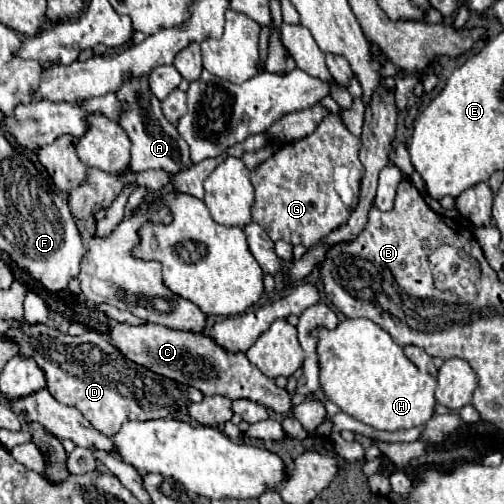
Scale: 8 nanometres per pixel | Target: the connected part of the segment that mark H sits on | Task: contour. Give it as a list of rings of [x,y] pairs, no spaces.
[[[345,319],[337,325],[337,329],[317,331],[319,345],[319,365],[321,365],[321,389],[327,393],[327,397],[339,405],[341,411],[349,413],[351,417],[363,421],[365,425],[379,429],[379,431],[401,431],[401,429],[413,429],[419,425],[425,425],[433,413],[435,413],[435,385],[437,379],[429,373],[421,373],[403,353],[403,349],[391,339],[387,331],[377,327],[369,319]]]

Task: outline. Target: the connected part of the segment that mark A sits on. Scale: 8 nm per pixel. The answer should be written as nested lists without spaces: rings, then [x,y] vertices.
[[[147,77],[143,81],[127,81],[123,89],[119,89],[117,97],[125,101],[129,107],[121,113],[119,125],[127,131],[131,139],[131,171],[145,171],[145,169],[163,169],[169,175],[175,175],[179,171],[187,171],[193,167],[189,157],[189,145],[179,137],[175,125],[169,123],[161,113],[159,99],[149,91]]]

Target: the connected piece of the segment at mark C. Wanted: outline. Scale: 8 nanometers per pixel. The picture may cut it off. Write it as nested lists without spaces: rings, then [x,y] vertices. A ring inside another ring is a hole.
[[[113,323],[109,333],[113,345],[131,361],[163,375],[173,381],[179,381],[183,385],[191,385],[199,389],[203,395],[225,395],[227,399],[249,399],[255,403],[265,405],[267,409],[273,409],[275,413],[291,413],[293,411],[293,399],[287,393],[287,389],[281,389],[275,385],[275,381],[267,375],[263,375],[251,361],[247,361],[245,353],[227,353],[219,345],[215,345],[213,339],[205,337],[203,333],[189,333],[189,331],[175,331],[163,325],[123,325]]]

